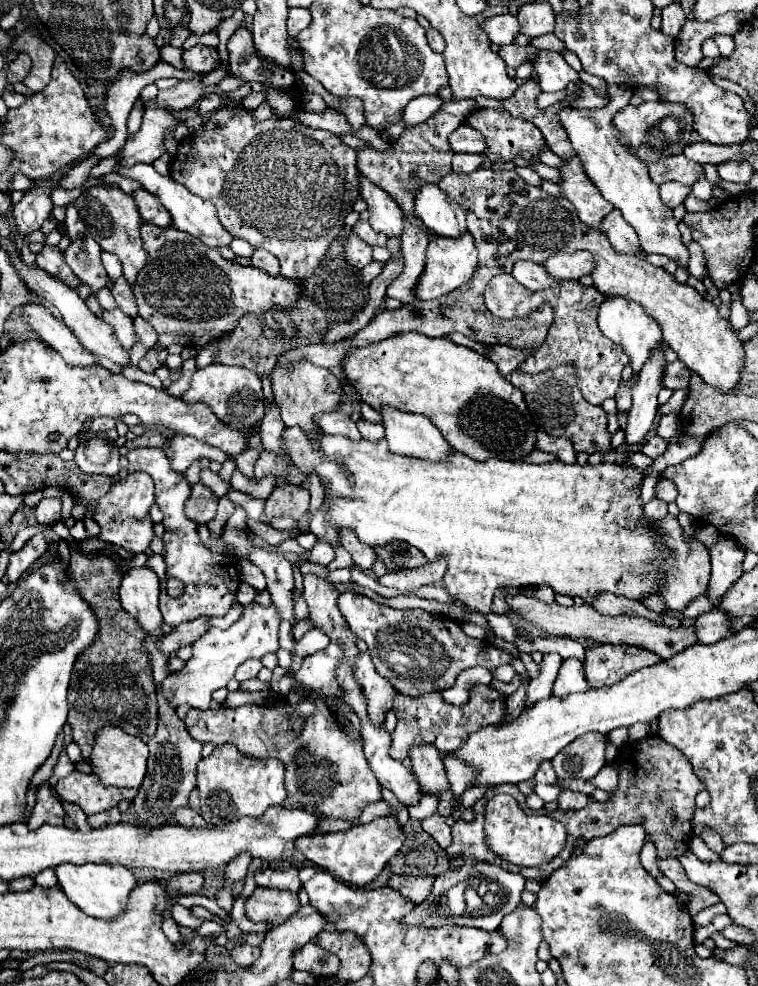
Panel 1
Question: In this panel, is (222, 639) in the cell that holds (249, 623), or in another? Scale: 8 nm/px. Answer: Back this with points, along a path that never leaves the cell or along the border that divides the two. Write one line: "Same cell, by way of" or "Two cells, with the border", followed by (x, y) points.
Same cell, by way of (235, 631)

